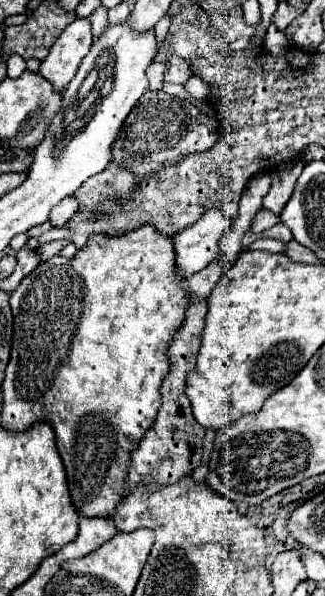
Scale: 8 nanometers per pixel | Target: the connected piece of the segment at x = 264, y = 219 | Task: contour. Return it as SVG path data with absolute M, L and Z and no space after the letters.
M260 210L260 212L254 216L254 220L252 220L250 232L252 232L252 234L260 234L260 232L276 226L278 222L280 222L280 218L276 218L274 214L270 214L268 210Z

